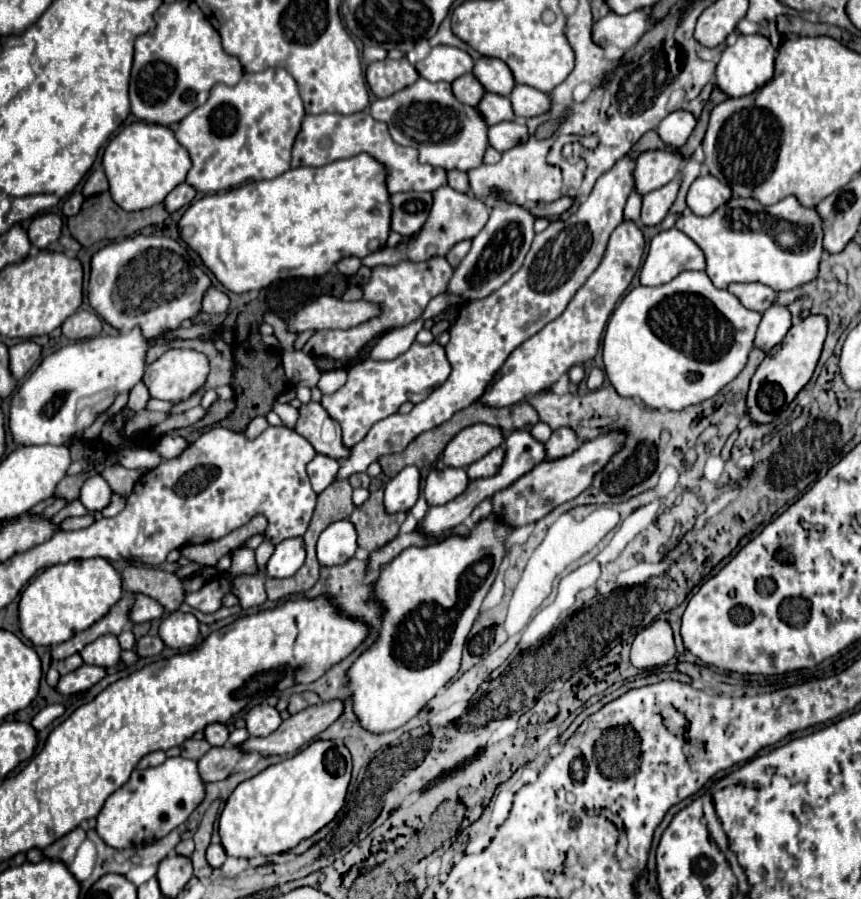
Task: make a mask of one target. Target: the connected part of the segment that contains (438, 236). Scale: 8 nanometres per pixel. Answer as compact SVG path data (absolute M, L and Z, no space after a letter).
M442 186L434 192L434 206L430 210L426 224L416 232L416 236L412 240L400 242L392 248L386 246L384 250L372 252L366 258L362 258L362 264L376 268L376 266L394 266L394 264L400 264L404 260L426 262L426 260L436 258L436 256L444 258L452 246L456 246L462 240L470 240L472 236L476 236L476 232L480 232L480 228L484 228L486 220L488 220L488 206L484 202L480 202L468 194L456 192L450 186Z

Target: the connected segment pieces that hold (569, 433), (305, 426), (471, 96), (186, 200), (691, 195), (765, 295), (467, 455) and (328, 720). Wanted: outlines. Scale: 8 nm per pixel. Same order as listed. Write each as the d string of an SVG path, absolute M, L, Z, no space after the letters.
M566 426L554 430L552 436L550 436L550 440L546 444L548 444L548 456L546 456L546 460L568 456L576 448L580 448L580 440L578 440L576 432L572 428L566 428Z
M310 400L300 406L300 416L296 422L296 432L310 440L318 454L330 456L334 460L348 460L350 448L342 442L342 432L336 420L328 416L328 412L320 406L320 402Z
M464 74L452 82L452 92L454 96L468 106L478 106L482 96L486 94L484 86L474 78L474 74Z
M184 182L184 184L176 186L176 188L166 196L164 204L166 204L166 208L168 208L170 212L174 212L174 210L190 204L190 202L194 200L194 196L196 196L196 190L194 190L190 184Z
M712 174L698 176L688 190L688 206L696 216L710 216L718 206L726 204L732 198L728 184L722 184Z
M730 284L728 292L732 292L742 302L742 306L754 312L768 310L778 298L778 292L764 284Z
M474 424L464 428L458 436L454 436L444 450L444 464L452 468L466 468L472 462L486 456L490 450L504 444L504 434L496 426Z
M330 700L330 702L316 704L284 720L282 726L276 732L272 732L272 736L250 738L238 748L244 748L244 752L256 752L262 756L268 756L268 754L290 754L292 756L300 748L304 748L310 740L314 740L320 732L332 726L342 716L342 712L344 712L342 700Z

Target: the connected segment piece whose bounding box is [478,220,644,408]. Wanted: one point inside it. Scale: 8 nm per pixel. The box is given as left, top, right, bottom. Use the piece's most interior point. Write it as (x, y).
(574, 337)

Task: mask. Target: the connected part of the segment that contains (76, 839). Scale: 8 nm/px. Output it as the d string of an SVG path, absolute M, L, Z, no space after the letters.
M74 828L72 832L68 832L66 836L62 836L60 840L56 840L54 844L50 844L44 852L48 858L58 858L66 864L70 864L74 860L76 848L80 846L80 842L86 838L86 830L84 828Z

